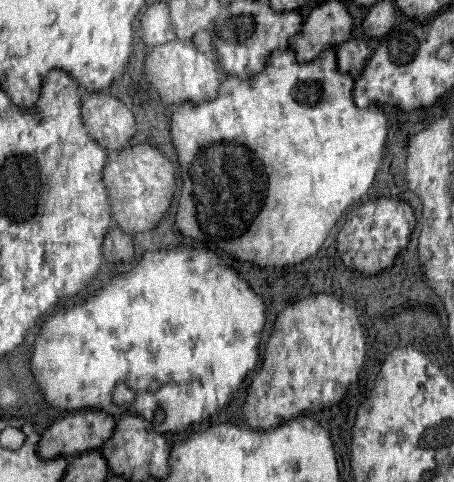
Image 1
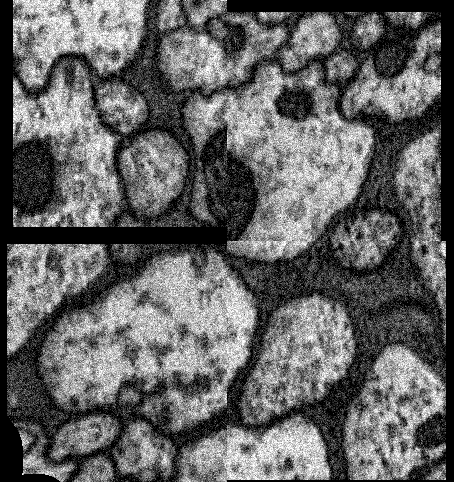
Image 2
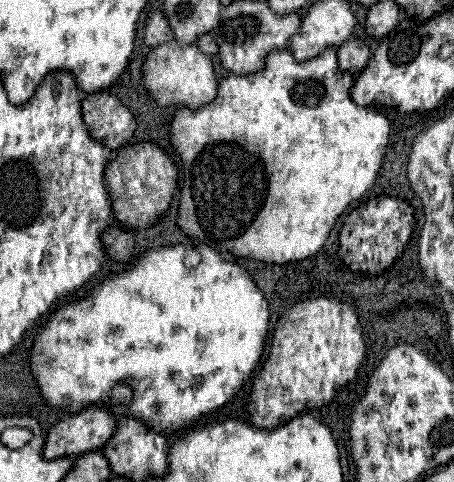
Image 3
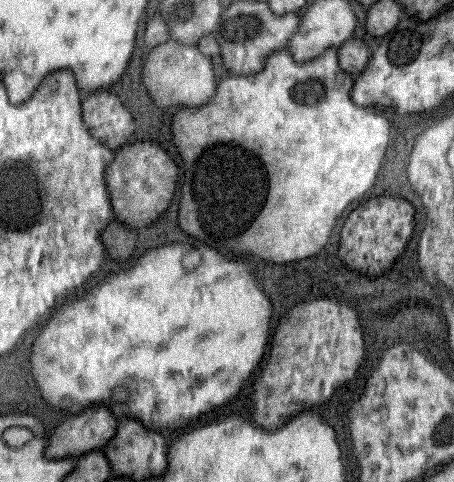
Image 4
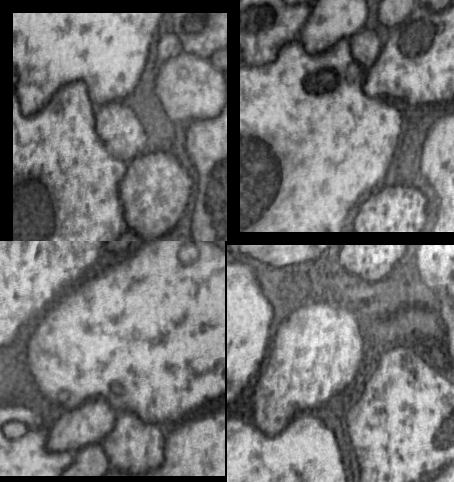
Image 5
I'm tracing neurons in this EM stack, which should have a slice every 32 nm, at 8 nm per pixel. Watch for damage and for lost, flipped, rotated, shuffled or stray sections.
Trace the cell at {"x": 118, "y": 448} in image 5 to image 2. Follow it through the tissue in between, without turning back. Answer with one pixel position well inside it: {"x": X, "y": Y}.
{"x": 143, "y": 454}

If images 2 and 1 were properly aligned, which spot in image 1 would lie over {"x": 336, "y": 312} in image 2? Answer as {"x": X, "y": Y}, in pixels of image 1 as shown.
{"x": 344, "y": 314}

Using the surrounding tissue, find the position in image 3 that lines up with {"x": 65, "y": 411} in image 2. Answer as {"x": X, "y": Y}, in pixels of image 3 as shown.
{"x": 58, "y": 409}

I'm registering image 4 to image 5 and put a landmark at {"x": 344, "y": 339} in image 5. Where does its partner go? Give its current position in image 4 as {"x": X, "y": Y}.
{"x": 345, "y": 335}

